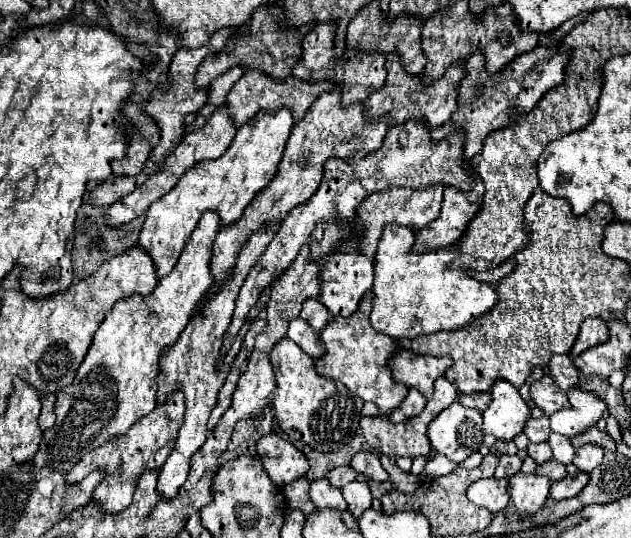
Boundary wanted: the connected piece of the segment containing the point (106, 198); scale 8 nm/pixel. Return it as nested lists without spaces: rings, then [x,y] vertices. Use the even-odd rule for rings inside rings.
[[[111,176],[103,184],[99,184],[89,194],[89,204],[93,206],[111,206],[119,198],[127,196],[135,190],[135,178],[133,176]]]

